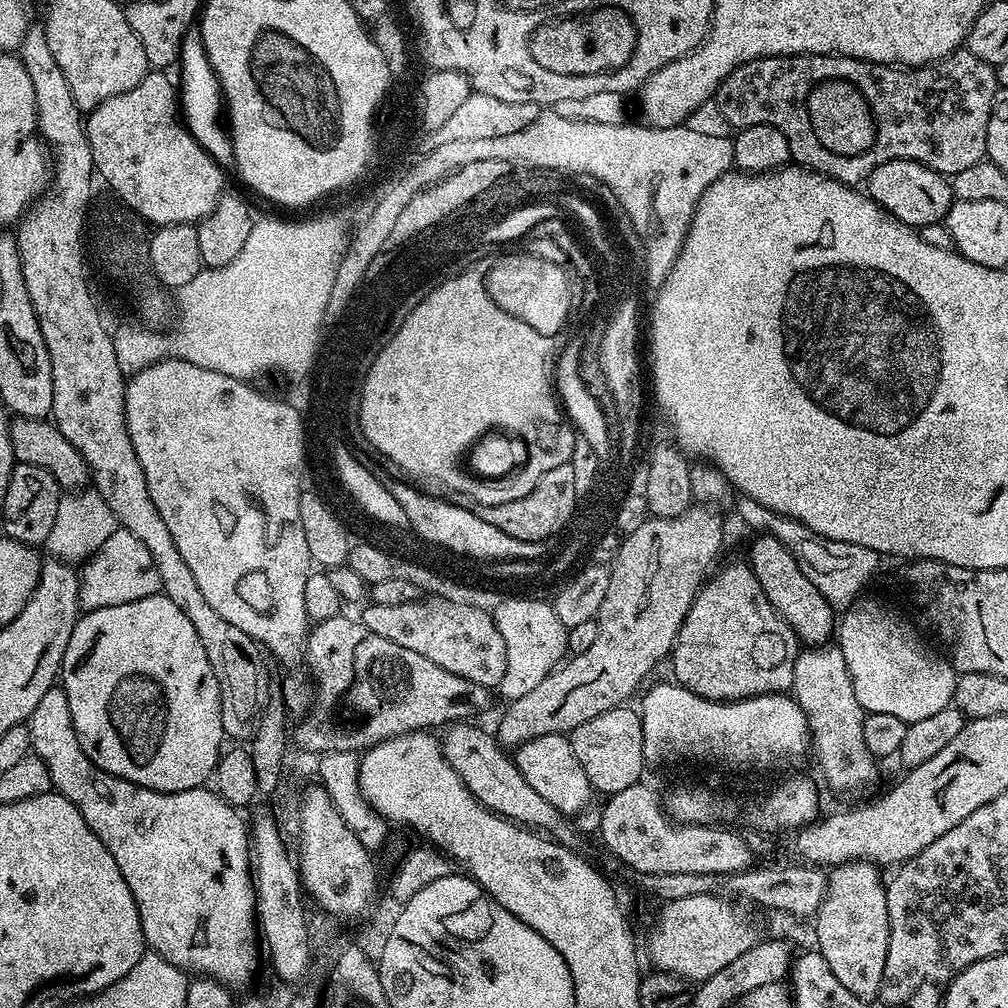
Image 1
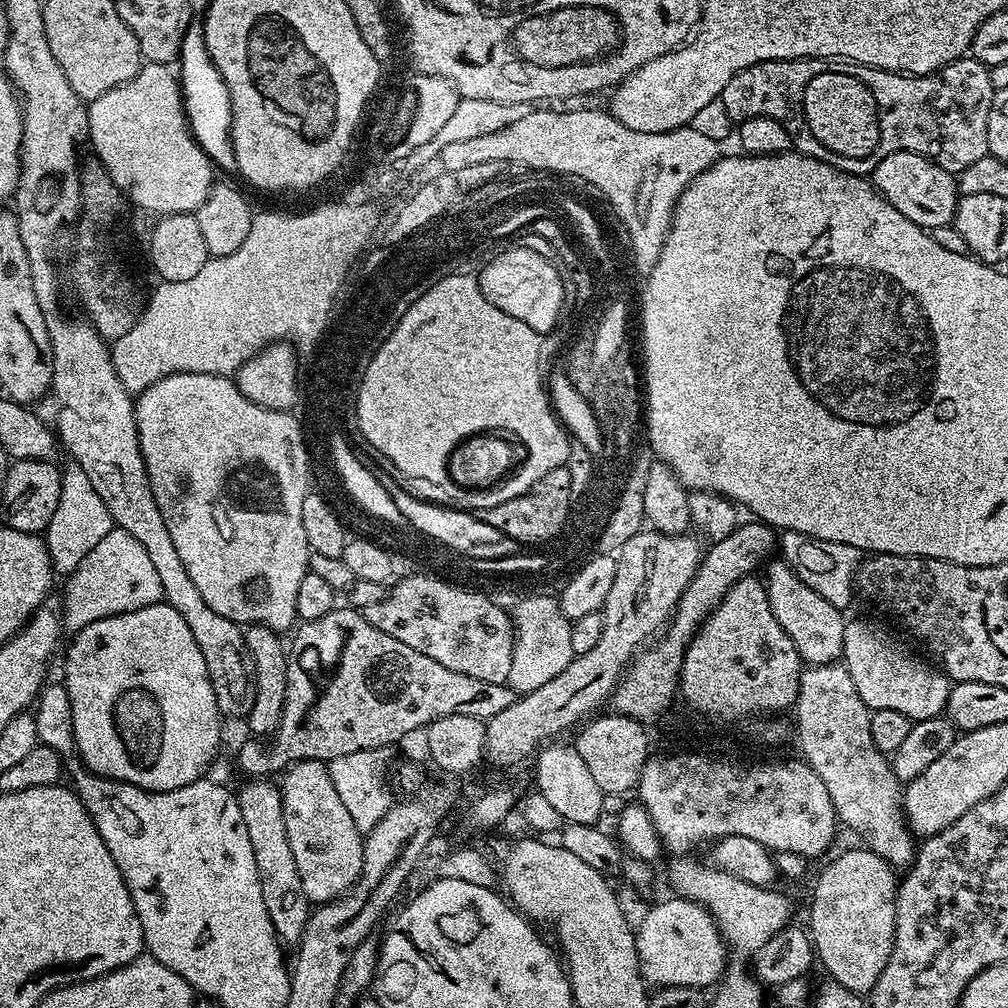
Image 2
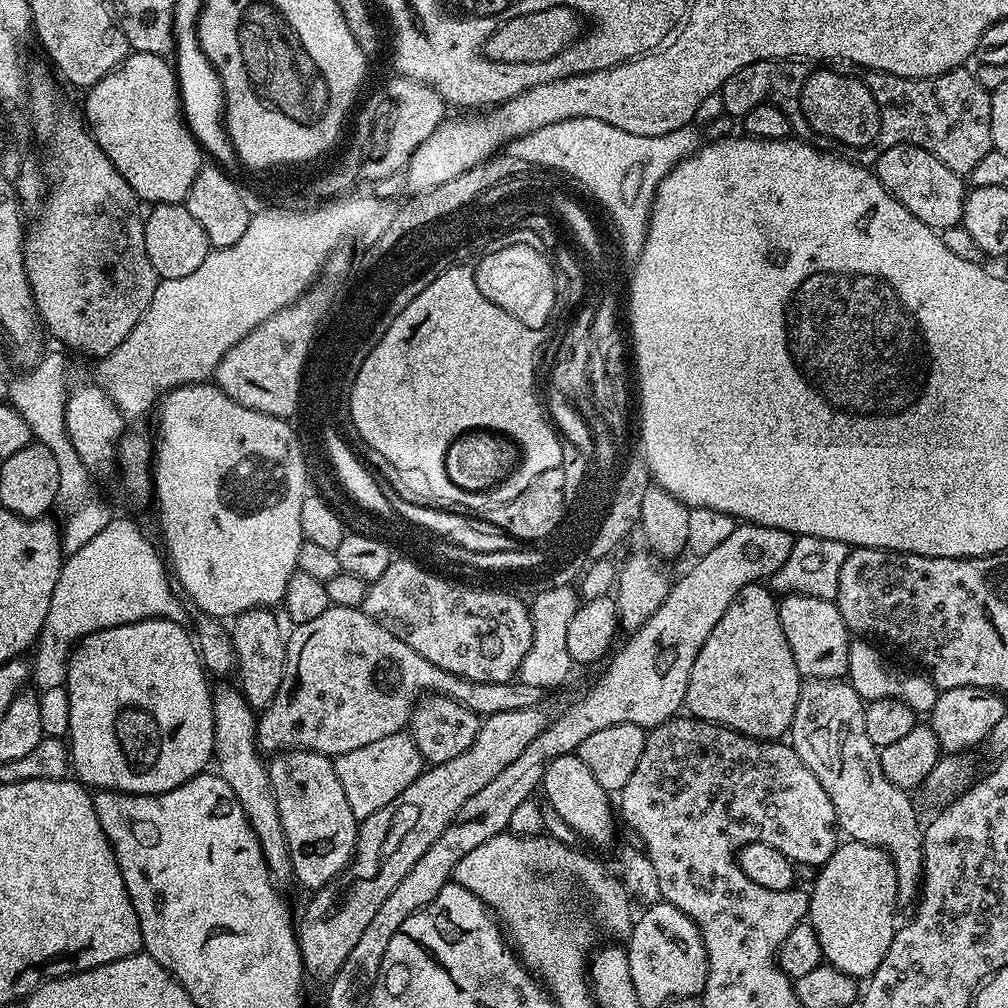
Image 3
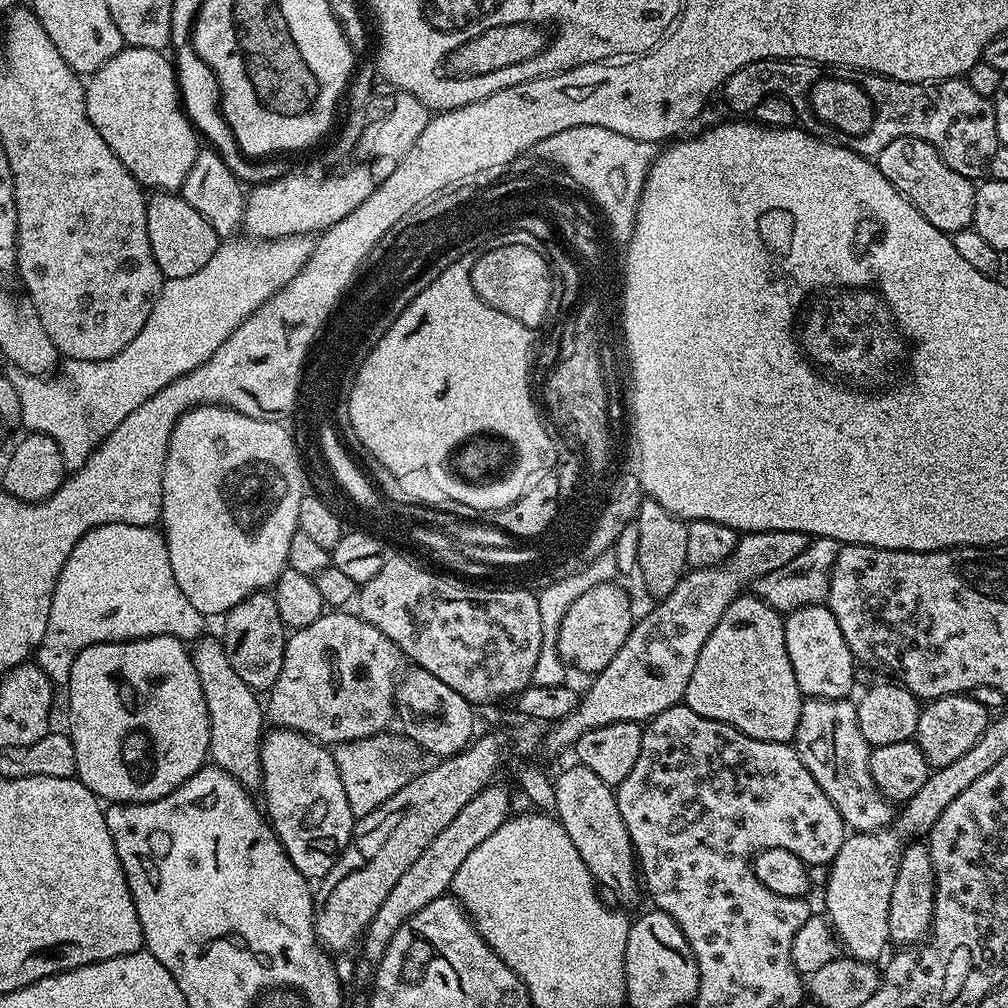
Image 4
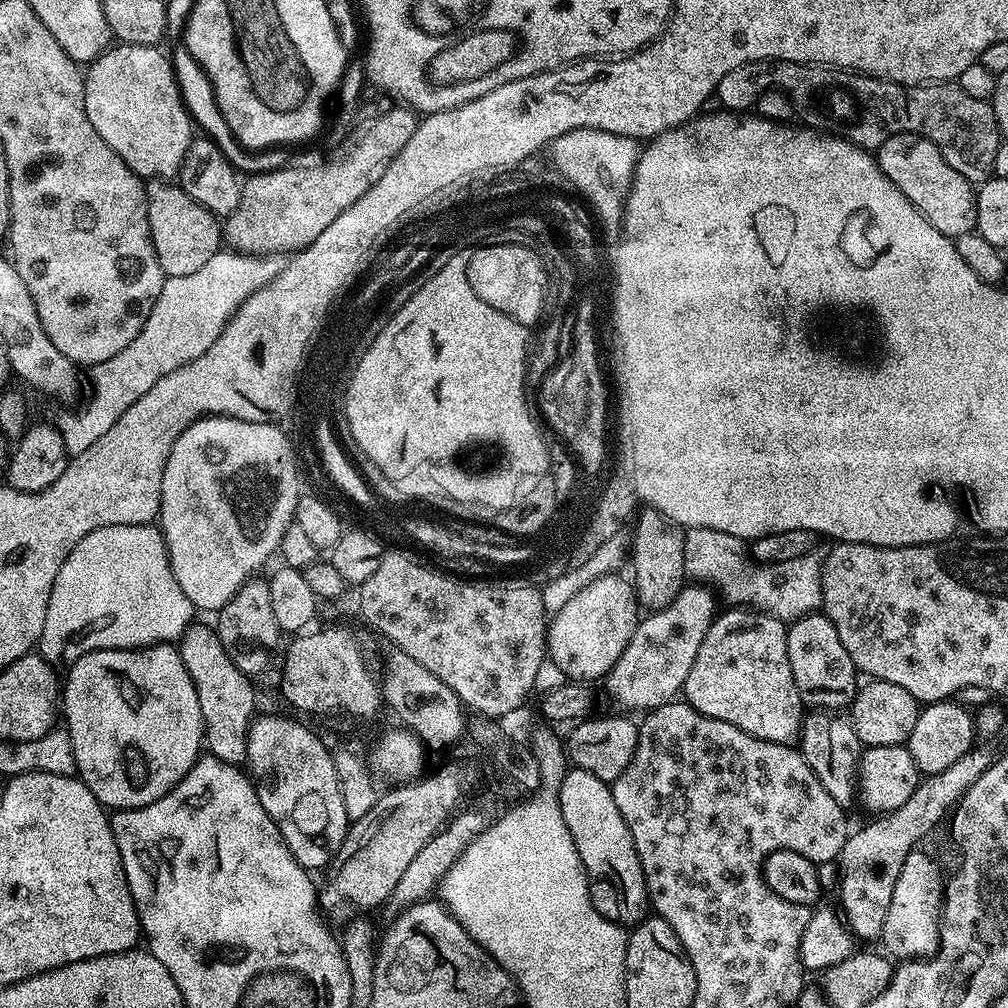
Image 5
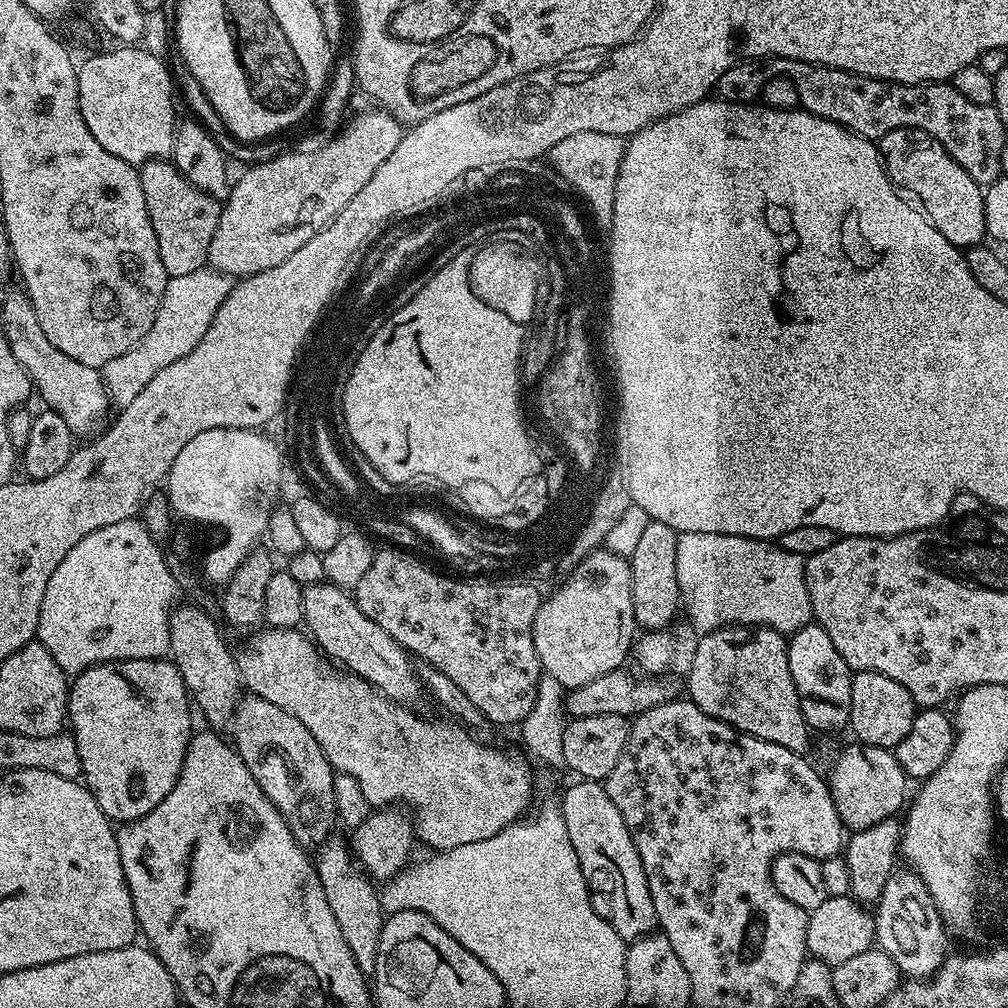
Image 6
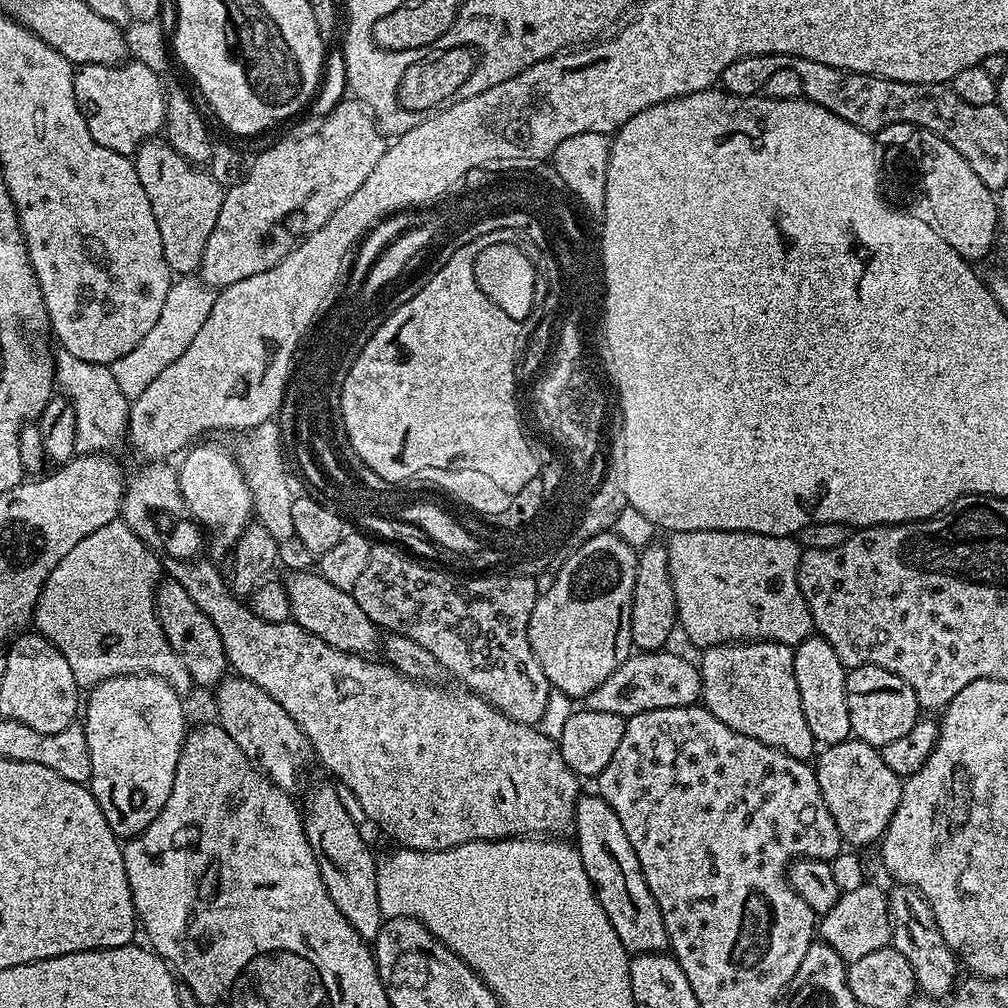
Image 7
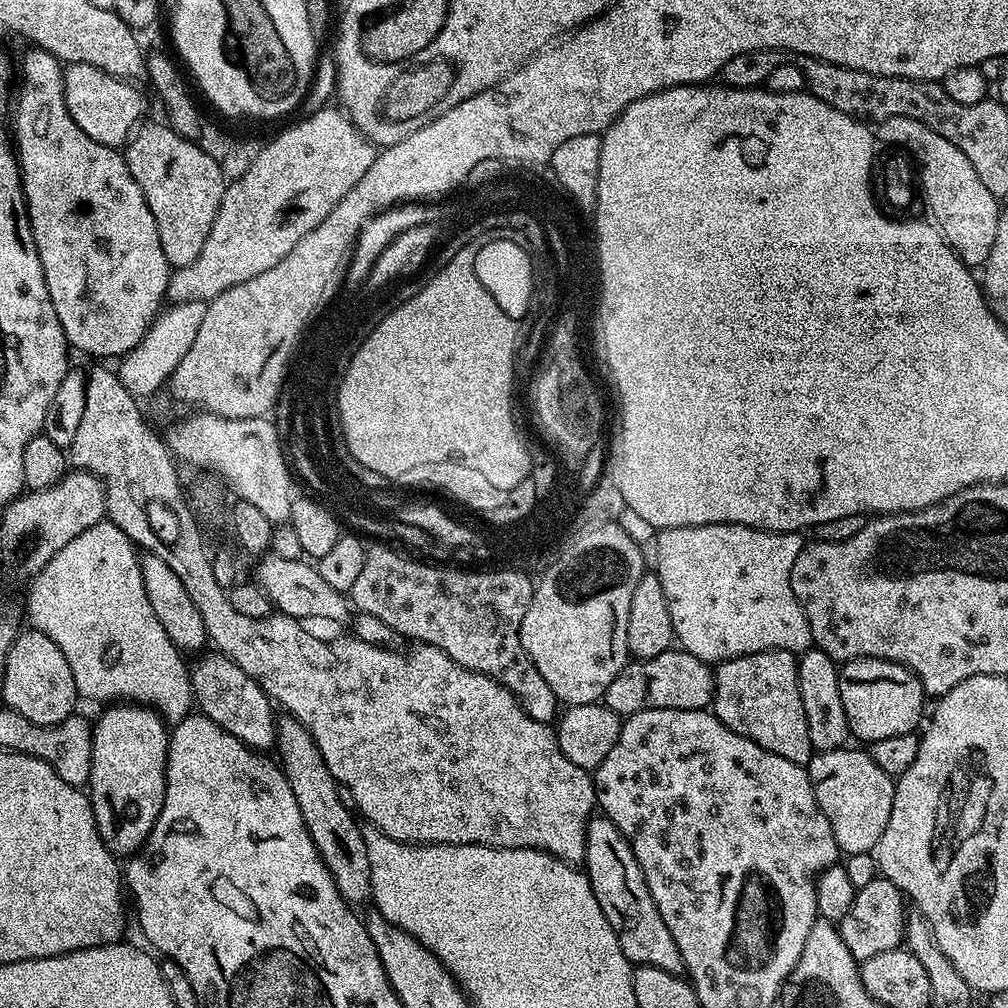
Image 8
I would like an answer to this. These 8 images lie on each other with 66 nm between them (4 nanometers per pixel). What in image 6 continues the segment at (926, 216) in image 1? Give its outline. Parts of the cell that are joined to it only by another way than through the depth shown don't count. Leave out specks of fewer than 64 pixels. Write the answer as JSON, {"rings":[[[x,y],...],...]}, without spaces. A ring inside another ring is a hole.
{"rings":[[[899,128],[890,130],[890,134],[882,137],[878,147],[880,159],[884,161],[892,183],[905,193],[913,192],[920,199],[919,207],[938,234],[942,234],[942,238],[961,250],[985,243],[985,189],[974,182],[974,178],[970,178],[970,174],[966,174],[966,170],[962,170],[962,166],[958,166],[950,154],[946,154],[942,142],[917,128]]]}

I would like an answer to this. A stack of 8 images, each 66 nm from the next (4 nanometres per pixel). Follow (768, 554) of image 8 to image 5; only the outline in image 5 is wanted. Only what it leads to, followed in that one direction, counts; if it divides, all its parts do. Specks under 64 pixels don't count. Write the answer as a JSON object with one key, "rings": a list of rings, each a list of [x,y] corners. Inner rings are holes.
{"rings":[[[689,528],[684,534],[684,570],[693,581],[709,589],[720,588],[725,605],[739,606],[745,610],[763,612],[765,616],[777,616],[779,620],[791,622],[811,616],[821,607],[819,555],[760,563],[753,557],[745,541],[734,538],[734,534],[722,534],[722,530]]]}

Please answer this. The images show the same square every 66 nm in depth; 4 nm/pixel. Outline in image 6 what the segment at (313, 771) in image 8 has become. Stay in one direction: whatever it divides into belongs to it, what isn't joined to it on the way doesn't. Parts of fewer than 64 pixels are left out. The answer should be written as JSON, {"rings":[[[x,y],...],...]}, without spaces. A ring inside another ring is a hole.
{"rings":[[[329,835],[315,849],[316,873],[322,882],[326,902],[330,910],[334,910],[334,918],[338,918],[342,938],[346,938],[346,946],[350,954],[354,954],[354,962],[358,962],[361,972],[372,974],[376,971],[378,942],[382,938],[382,926],[386,919],[382,896],[368,873],[354,859],[349,841],[336,835]]]}

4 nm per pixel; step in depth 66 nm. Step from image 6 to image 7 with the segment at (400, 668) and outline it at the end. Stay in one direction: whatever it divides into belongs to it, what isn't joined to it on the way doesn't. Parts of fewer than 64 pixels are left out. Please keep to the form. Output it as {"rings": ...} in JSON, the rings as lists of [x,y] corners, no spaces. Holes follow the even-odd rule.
{"rings":[[[316,570],[294,572],[287,578],[286,591],[295,624],[343,652],[372,654],[375,653],[372,652],[375,648],[377,651],[381,643],[381,633],[376,624],[370,622],[366,614],[362,614],[362,606],[354,602],[351,592],[343,592],[338,590],[338,586],[330,586],[330,582],[326,582],[326,578]]]}

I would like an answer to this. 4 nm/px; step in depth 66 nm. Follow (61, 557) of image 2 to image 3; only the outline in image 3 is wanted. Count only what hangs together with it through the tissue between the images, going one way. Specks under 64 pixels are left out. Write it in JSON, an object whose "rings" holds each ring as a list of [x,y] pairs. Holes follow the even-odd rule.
{"rings":[[[45,355],[31,369],[29,376],[12,376],[8,382],[8,400],[13,408],[18,410],[18,414],[22,414],[22,418],[26,418],[26,424],[30,426],[33,437],[39,443],[46,445],[50,450],[50,454],[54,454],[55,460],[58,461],[58,494],[60,495],[58,504],[62,509],[64,507],[64,524],[62,520],[62,531],[60,534],[60,546],[65,553],[71,554],[82,550],[82,546],[86,546],[86,542],[90,542],[90,538],[94,538],[94,534],[100,531],[110,523],[114,518],[114,512],[104,505],[103,500],[96,494],[93,477],[89,476],[86,466],[82,462],[82,458],[78,456],[78,450],[74,448],[68,430],[64,425],[64,407],[68,401],[68,393],[70,391],[70,383],[68,384],[68,372],[64,369],[64,360],[60,356]]]}

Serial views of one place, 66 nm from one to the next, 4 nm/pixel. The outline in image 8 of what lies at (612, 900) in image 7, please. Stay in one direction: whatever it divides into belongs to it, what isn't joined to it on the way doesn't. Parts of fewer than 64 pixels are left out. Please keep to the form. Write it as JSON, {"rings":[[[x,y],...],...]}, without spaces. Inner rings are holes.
{"rings":[[[603,814],[593,815],[588,830],[588,854],[582,861],[590,886],[594,890],[594,898],[598,898],[598,906],[602,906],[602,914],[606,914],[606,922],[614,930],[618,938],[618,946],[622,946],[622,954],[634,966],[658,966],[667,972],[683,973],[684,959],[678,950],[678,942],[674,942],[674,934],[666,930],[666,922],[662,922],[662,914],[658,914],[658,906],[654,906],[654,898],[650,898],[650,890],[646,886],[646,878],[638,866],[638,858],[634,858],[634,850],[630,842]]]}

